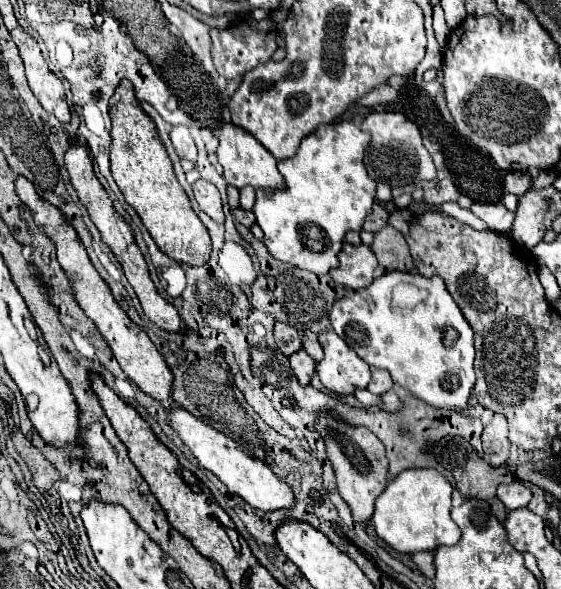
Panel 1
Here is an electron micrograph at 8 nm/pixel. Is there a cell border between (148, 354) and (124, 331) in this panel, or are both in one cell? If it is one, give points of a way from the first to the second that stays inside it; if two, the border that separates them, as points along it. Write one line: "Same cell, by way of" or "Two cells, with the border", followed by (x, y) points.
Same cell, by way of (132, 348)

